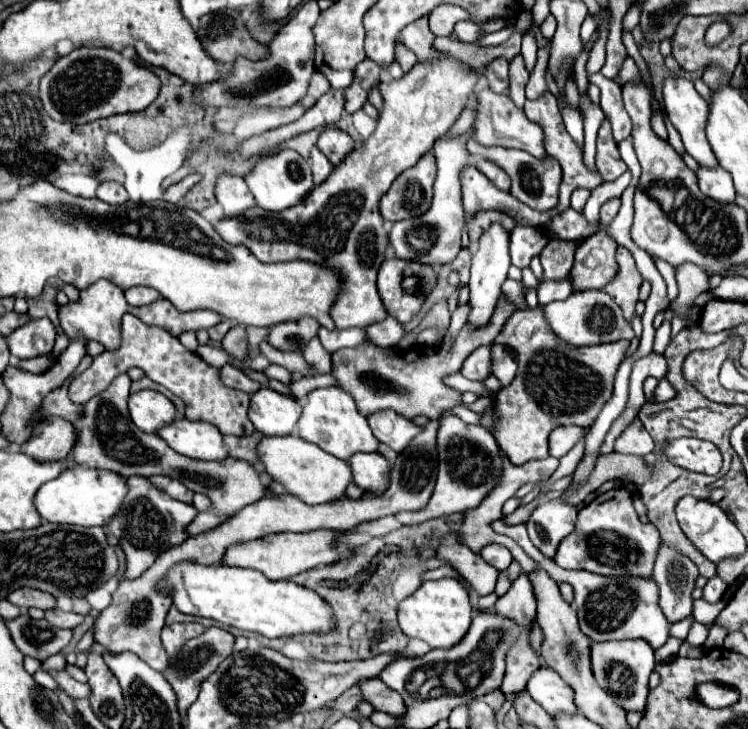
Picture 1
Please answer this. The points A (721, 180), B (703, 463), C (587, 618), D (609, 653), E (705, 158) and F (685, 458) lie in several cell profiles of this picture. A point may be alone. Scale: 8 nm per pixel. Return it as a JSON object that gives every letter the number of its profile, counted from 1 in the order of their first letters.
{"A":1,"B":2,"C":3,"D":4,"E":5,"F":2}

